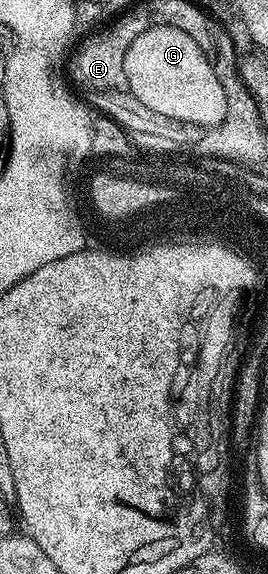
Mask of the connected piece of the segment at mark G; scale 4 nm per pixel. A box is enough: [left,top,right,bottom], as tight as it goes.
[127,28,229,129]

